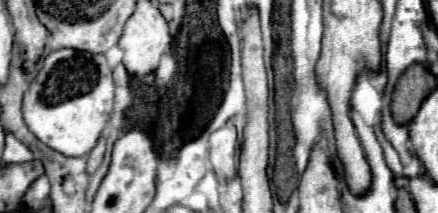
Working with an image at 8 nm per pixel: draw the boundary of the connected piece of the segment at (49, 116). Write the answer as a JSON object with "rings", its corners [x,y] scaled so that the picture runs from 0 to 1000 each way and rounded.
{"rings":[[[135,230],[98,277],[98,315],[53,455],[53,559],[66,615],[107,690],[153,728],[189,737],[226,662],[258,521],[263,390],[240,258]]]}

